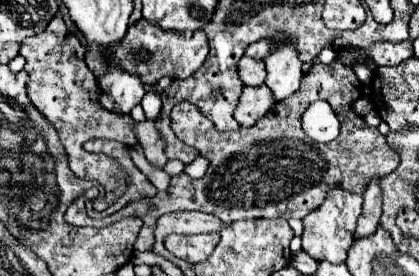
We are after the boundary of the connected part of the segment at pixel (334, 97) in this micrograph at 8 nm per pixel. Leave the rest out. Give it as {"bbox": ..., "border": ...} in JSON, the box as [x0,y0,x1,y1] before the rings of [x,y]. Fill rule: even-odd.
{"bbox":[66,59,400,251],"border":[[[334,59],[330,65],[314,65],[304,77],[300,89],[286,101],[276,103],[260,121],[252,127],[240,127],[236,131],[216,131],[212,121],[202,117],[198,109],[190,103],[174,105],[170,119],[174,133],[186,143],[196,147],[202,155],[210,159],[210,169],[202,179],[190,179],[190,175],[180,173],[172,177],[168,191],[160,191],[150,199],[132,201],[120,211],[92,219],[84,211],[84,197],[74,201],[66,211],[66,221],[78,227],[106,227],[124,217],[140,217],[144,227],[134,243],[136,251],[150,251],[154,245],[154,229],[160,215],[170,211],[202,211],[220,217],[224,223],[238,219],[258,219],[258,217],[282,217],[300,219],[306,217],[314,207],[318,207],[328,189],[340,187],[350,193],[362,195],[370,177],[384,177],[398,167],[400,157],[386,143],[376,127],[368,127],[364,117],[354,111],[354,101],[362,97],[362,83],[356,79],[348,65]],[[314,101],[328,101],[336,115],[340,117],[340,137],[332,143],[316,143],[302,133],[300,117],[306,107]]]}

